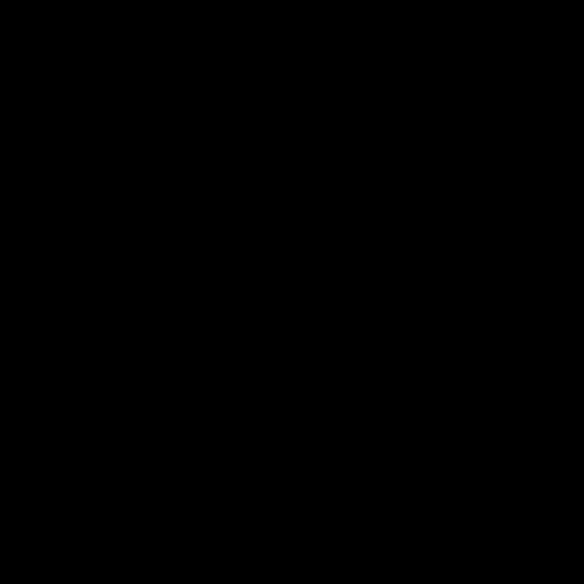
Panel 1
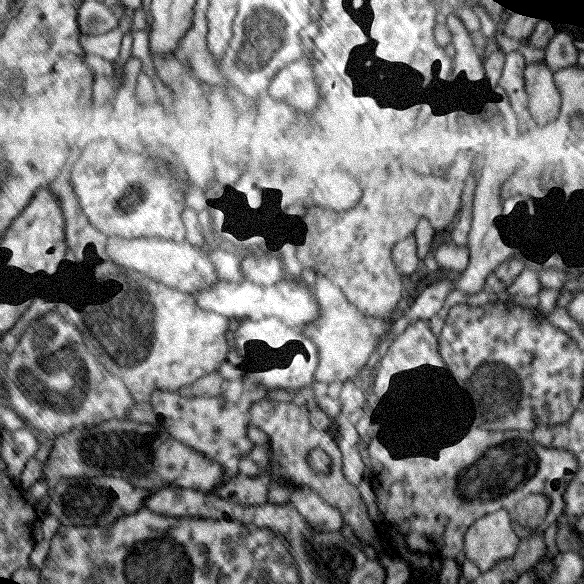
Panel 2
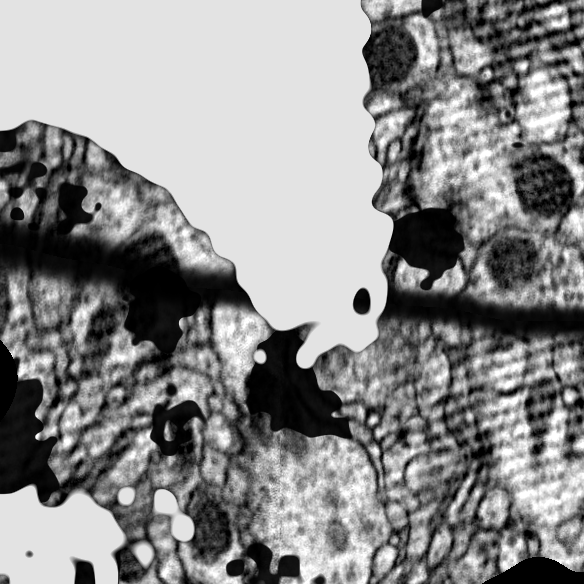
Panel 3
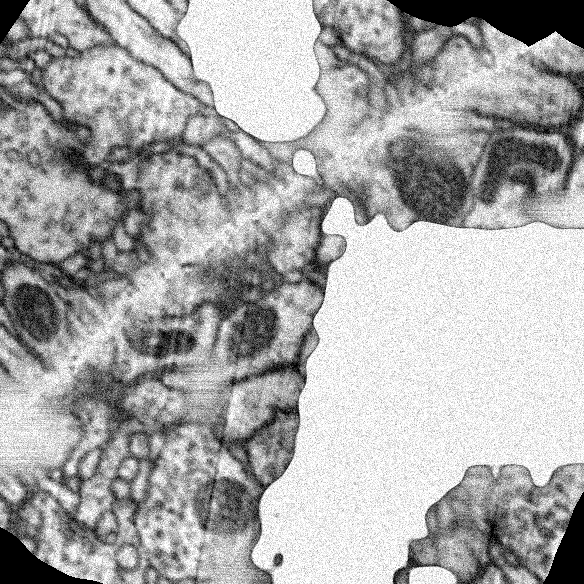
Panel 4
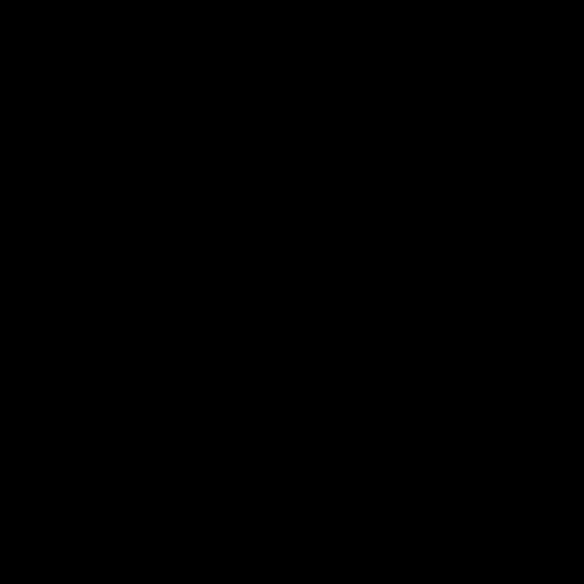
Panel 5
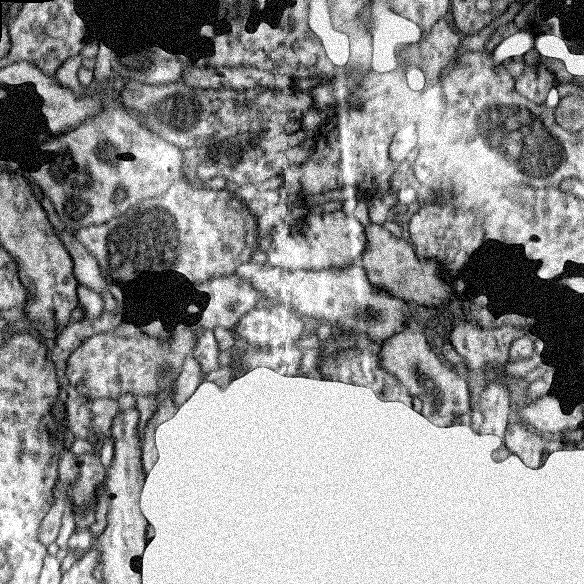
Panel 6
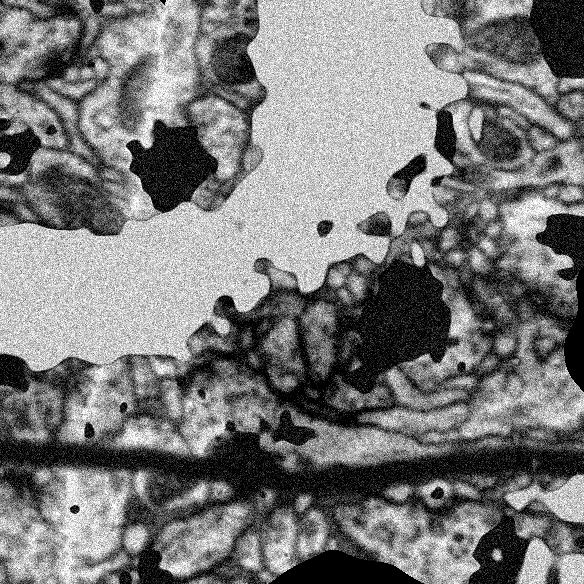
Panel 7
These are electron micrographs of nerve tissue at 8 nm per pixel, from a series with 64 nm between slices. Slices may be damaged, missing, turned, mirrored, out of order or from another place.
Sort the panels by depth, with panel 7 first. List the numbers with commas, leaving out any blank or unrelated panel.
7, 4, 6, 2, 3

